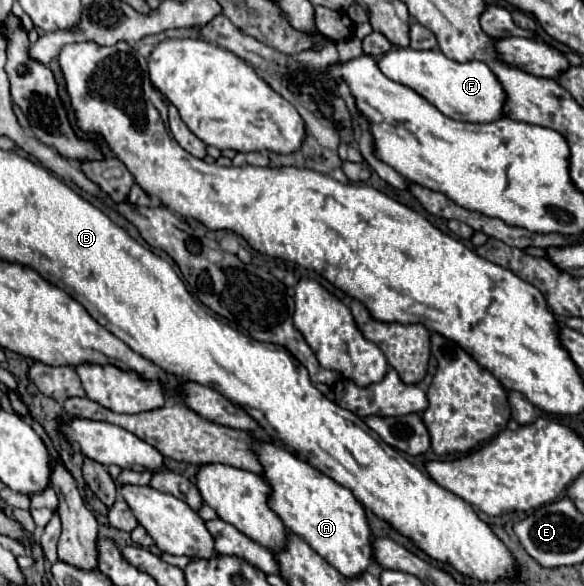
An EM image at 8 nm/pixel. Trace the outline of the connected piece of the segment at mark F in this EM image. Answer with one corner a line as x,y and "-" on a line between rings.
398,48
384,54
378,66
390,80
416,90
448,118
486,124
504,116
506,92
486,62
470,60
460,64
456,60
446,58
440,50

